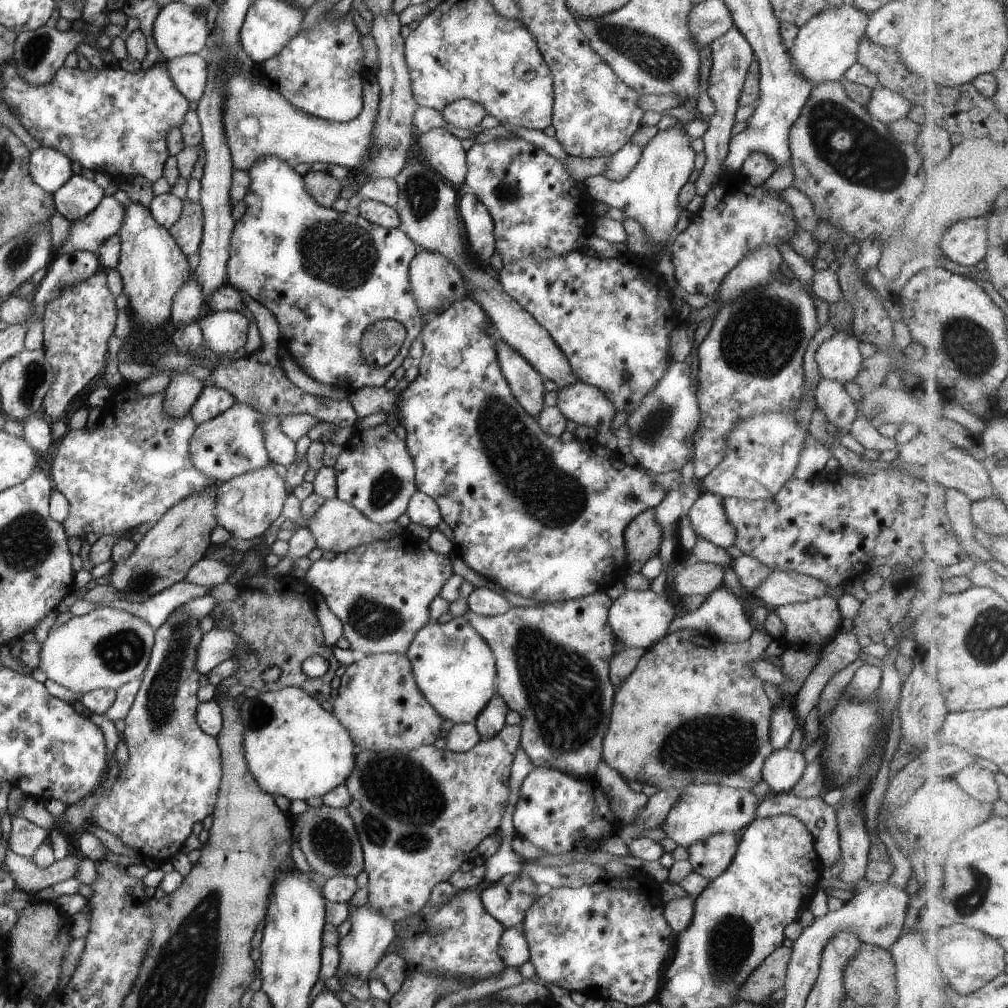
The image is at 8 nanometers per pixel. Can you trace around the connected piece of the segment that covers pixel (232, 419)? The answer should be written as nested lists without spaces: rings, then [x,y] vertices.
[[[235,402],[222,414],[200,423],[188,440],[188,455],[191,464],[199,472],[215,478],[218,482],[271,465],[267,450],[265,450],[265,438],[259,428],[261,418],[263,414],[257,412],[257,408]]]

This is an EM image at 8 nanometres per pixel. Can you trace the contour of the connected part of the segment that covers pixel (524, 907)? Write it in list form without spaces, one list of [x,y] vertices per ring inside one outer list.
[[[518,874],[483,889],[481,902],[485,912],[509,929],[522,923],[529,906],[549,889],[544,883],[535,884],[528,876]]]

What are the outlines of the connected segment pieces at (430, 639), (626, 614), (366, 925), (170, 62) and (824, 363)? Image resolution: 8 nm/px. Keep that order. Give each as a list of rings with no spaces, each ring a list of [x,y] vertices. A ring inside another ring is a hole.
[[[453,616],[445,624],[428,621],[421,626],[411,638],[405,658],[409,660],[415,686],[425,702],[437,712],[439,718],[448,719],[453,724],[474,722],[495,693],[496,669],[493,654],[463,616]],[[443,640],[455,642],[453,646],[447,646]]]
[[[651,590],[625,591],[619,595],[609,606],[607,624],[613,636],[623,643],[625,647],[643,650],[650,648],[663,636],[669,633],[669,622],[675,618],[675,606],[667,600],[665,594],[658,595]]]
[[[347,903],[347,918],[349,918],[350,930],[336,945],[339,948],[339,964],[335,968],[335,977],[337,979],[343,976],[355,976],[357,980],[367,981],[367,974],[377,966],[377,962],[385,955],[385,950],[395,938],[393,920],[385,918],[381,912],[369,908],[369,904],[361,906],[351,906]]]
[[[197,53],[166,60],[166,67],[175,88],[188,102],[196,102],[203,95],[207,71],[205,60]]]
[[[836,332],[825,340],[815,352],[815,363],[821,378],[835,380],[842,385],[855,382],[859,364],[863,362],[857,347],[858,341],[851,332]]]

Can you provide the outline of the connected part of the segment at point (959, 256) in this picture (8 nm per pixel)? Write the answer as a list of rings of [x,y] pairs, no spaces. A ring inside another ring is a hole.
[[[986,217],[961,220],[951,226],[941,242],[942,253],[954,264],[976,266],[989,251]]]

